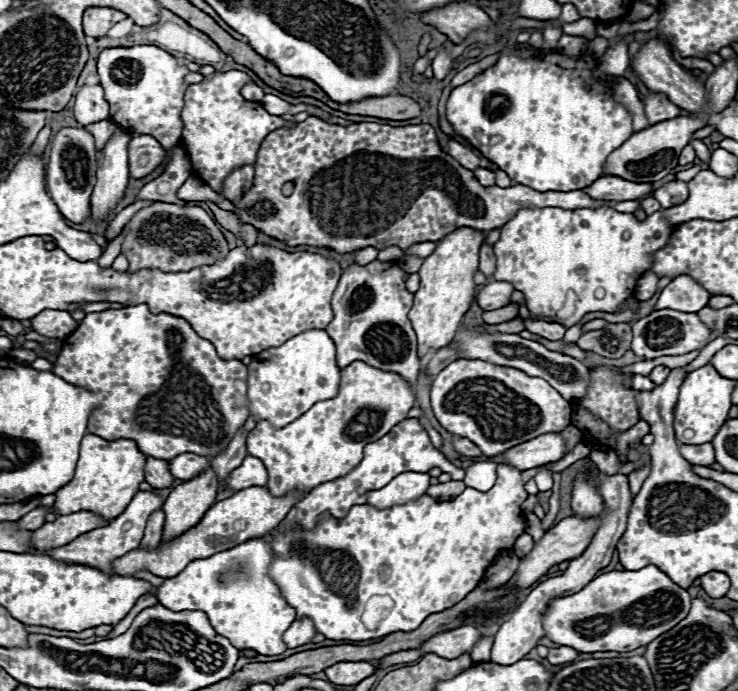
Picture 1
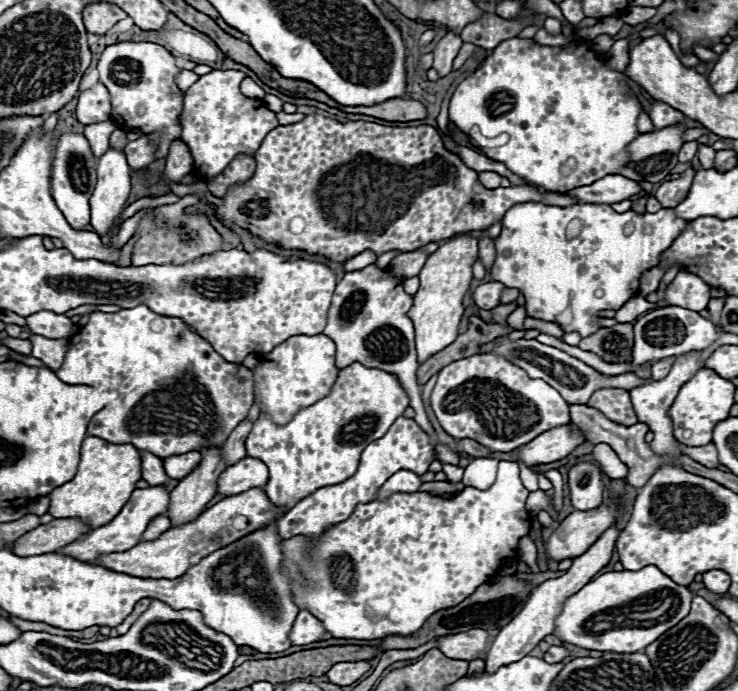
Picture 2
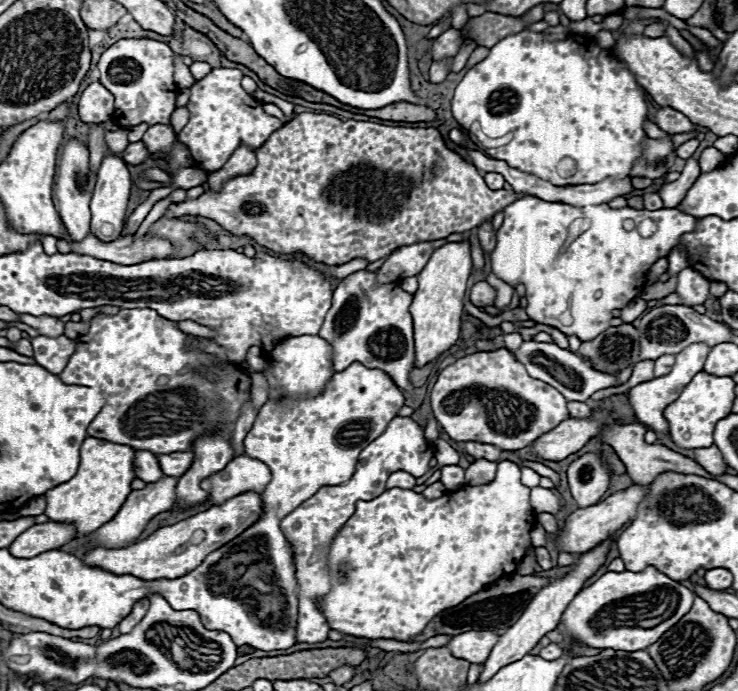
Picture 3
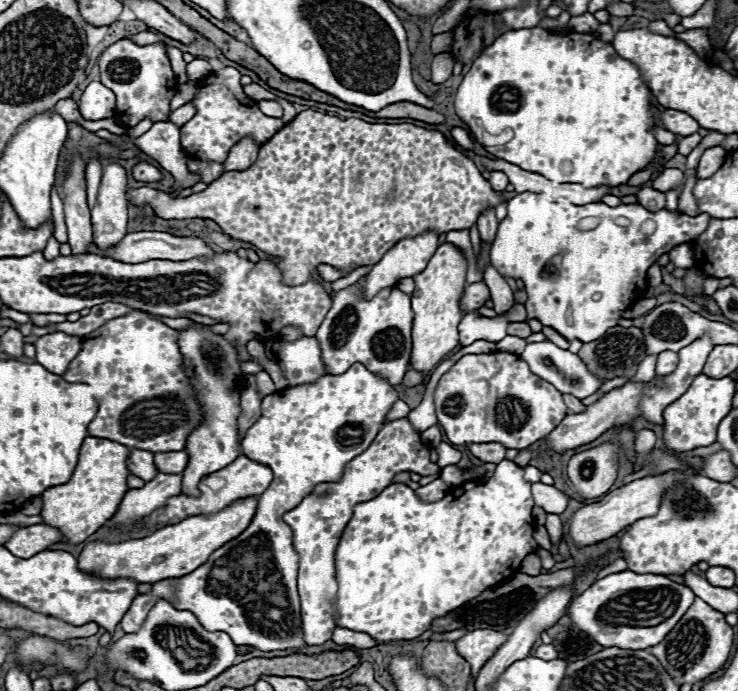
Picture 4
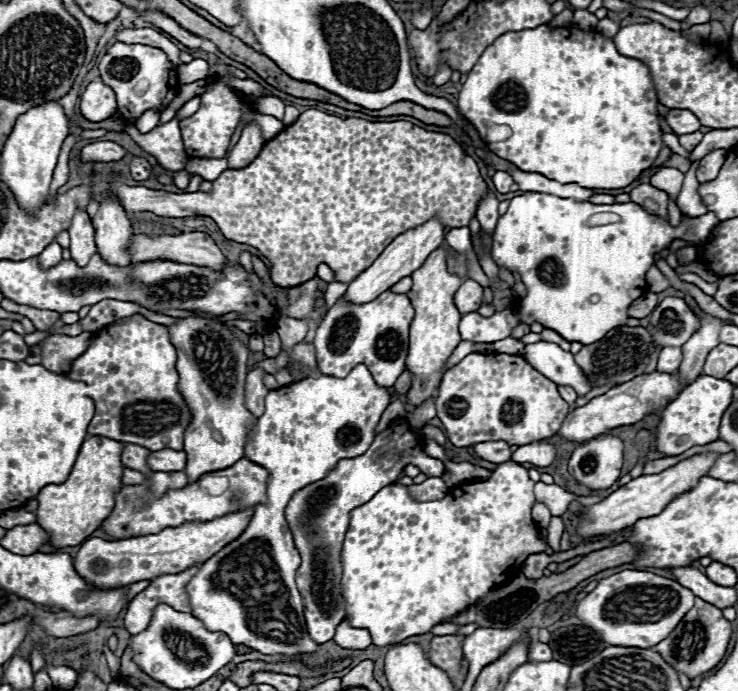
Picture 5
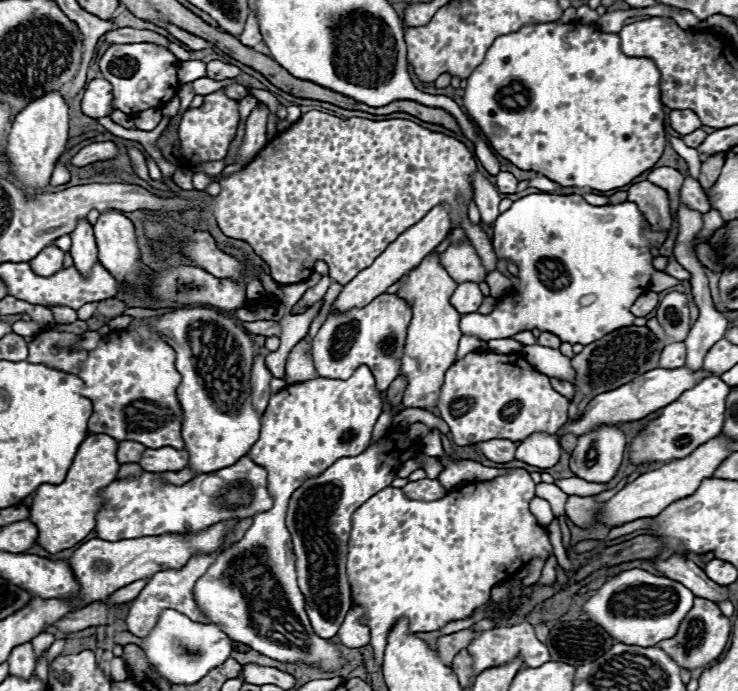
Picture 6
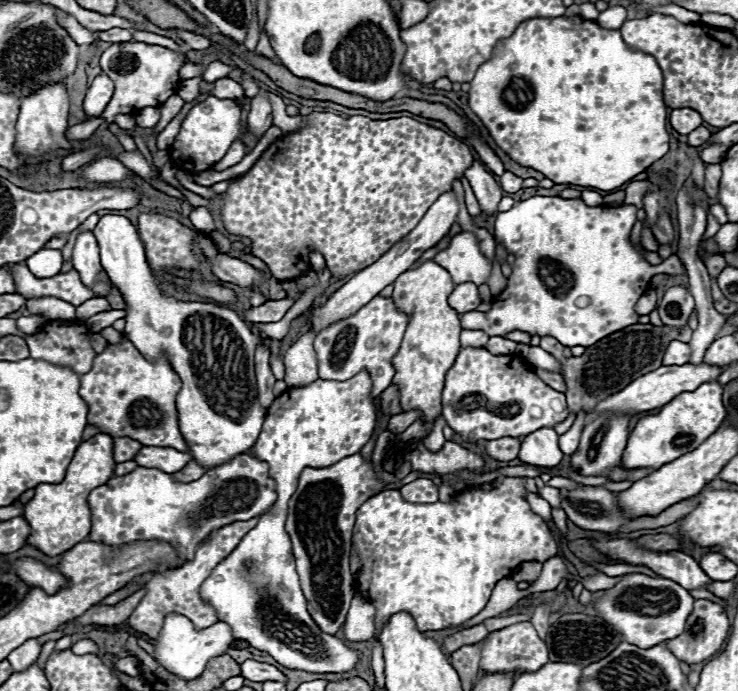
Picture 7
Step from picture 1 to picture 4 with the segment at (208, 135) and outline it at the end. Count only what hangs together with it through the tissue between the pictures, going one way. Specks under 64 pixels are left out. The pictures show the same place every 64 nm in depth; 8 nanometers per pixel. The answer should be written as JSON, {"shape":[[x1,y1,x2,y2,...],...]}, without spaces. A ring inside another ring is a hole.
{"shape":[[200,84,196,88,192,104,196,108,196,114,192,120,188,120,180,128,180,140,182,140,182,148,190,156,200,158,202,162,224,164,230,148,236,142,240,142,240,138,252,136,258,144,263,144,284,126,284,122,280,118,264,115,257,106,250,107,240,104,230,90,226,90,222,86,214,86,214,84,212,86]]}

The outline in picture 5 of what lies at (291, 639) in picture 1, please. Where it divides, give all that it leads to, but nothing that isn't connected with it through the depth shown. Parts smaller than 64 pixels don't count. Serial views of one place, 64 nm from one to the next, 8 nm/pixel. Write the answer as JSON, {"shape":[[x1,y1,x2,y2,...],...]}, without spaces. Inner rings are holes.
{"shape":[[396,420,374,438,372,446,362,456,340,460,324,480,308,484,300,492,296,492,286,506,286,520,294,534,294,544,302,556,302,564,296,572,296,584,304,602,308,634,314,642,324,644,332,640,336,626,344,620,340,550,344,534,348,530,350,512,356,506,368,502,368,498,372,498,384,486,394,484,408,464,414,464,426,476,444,476,444,464,436,458,430,458,426,452,416,452,414,448,418,444,418,436,410,428,410,424,406,420]]}

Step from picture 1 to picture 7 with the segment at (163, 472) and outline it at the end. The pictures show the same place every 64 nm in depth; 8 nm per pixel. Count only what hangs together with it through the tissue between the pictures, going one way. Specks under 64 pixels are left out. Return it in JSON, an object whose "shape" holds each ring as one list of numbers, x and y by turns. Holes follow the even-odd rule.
{"shape":[[114,438,114,460,126,462,126,460,134,460,136,450,140,450,140,442,130,440,130,438]]}

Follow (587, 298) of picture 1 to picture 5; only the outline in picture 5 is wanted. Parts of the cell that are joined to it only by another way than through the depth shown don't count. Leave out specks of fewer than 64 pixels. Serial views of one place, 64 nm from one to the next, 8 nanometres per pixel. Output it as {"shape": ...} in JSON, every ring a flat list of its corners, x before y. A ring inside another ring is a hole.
{"shape":[[542,192,516,196,510,200,508,212,500,216,492,235,492,258,500,268,518,272,528,290,526,298,518,304,520,316,512,316,512,308,496,312,490,318,468,314,460,322,460,336,468,342,498,342,508,338,512,326,520,322,540,322,568,342,592,344,608,330,626,324,628,306,648,292,646,272,658,252,670,248,667,263,676,271,679,267,677,250,688,242,698,244,706,240,716,224,718,218,714,212,680,220,678,226,672,226,666,218,652,216,634,202,608,206,574,202,572,198],[600,212,618,214,620,222,588,226,588,218]]}

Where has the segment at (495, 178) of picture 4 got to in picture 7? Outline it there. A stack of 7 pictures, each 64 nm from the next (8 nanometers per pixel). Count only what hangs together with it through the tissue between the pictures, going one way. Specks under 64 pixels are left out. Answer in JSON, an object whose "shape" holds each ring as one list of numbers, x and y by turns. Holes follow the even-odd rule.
{"shape":[[504,172,504,174,500,176,500,186,502,186,504,192,514,194,514,192,518,192,518,190,522,188,522,178,518,178,518,176,512,174,512,172]]}

